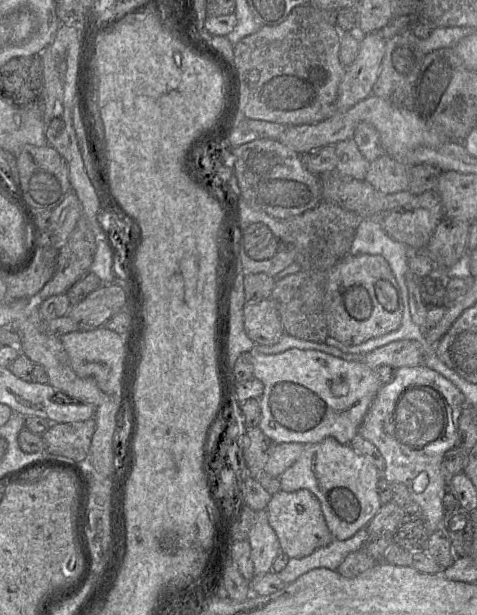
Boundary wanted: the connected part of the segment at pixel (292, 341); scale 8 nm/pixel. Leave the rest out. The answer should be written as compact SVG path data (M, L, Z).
M285 332L277 343L273 345L255 344L254 348L250 352L258 352L261 354L278 354L292 348L303 350L318 350L346 361L362 361L363 356L365 355L344 353L336 347L327 345L325 342L318 343L313 341L306 341L293 337Z

